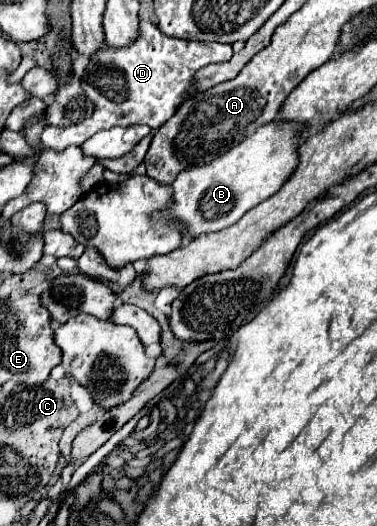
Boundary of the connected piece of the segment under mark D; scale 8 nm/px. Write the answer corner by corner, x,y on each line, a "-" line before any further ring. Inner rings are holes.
143,19
139,23
139,35
129,47
103,47
89,57
85,75
81,77
81,87
85,95
93,101
93,115
81,123
69,127
45,125
41,133
41,145
49,149
65,149
69,145
81,145
91,135
101,129
111,129
115,125
149,125
151,129
161,127
183,101
187,87
191,87
193,77
199,69
211,63
223,63
233,57
231,45
217,41
185,41
167,37
159,31
155,23

